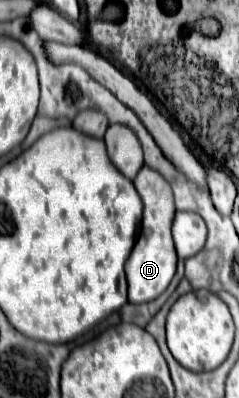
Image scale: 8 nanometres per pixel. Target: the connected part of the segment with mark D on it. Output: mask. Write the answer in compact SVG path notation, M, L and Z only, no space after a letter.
M144 166L138 176L134 178L134 188L138 190L142 204L144 204L144 218L140 236L136 246L126 262L126 278L128 278L128 302L130 304L144 304L156 300L170 284L176 272L176 250L170 234L170 226L174 220L174 198L170 184L156 172Z

